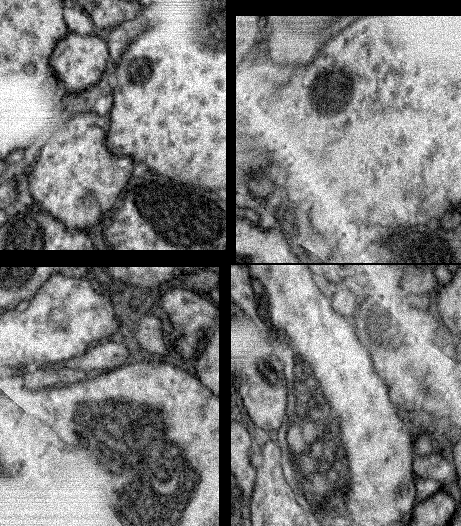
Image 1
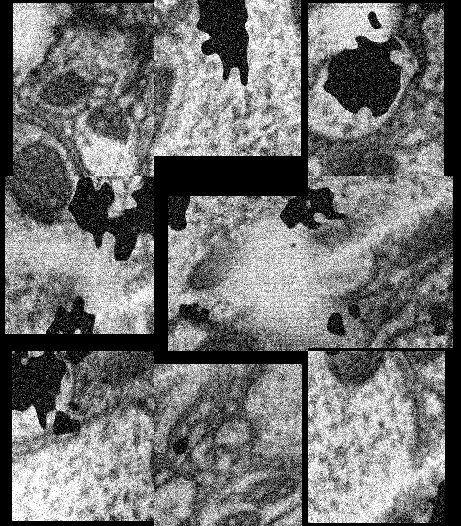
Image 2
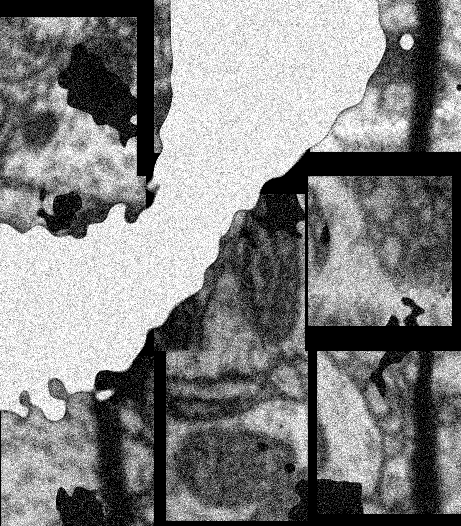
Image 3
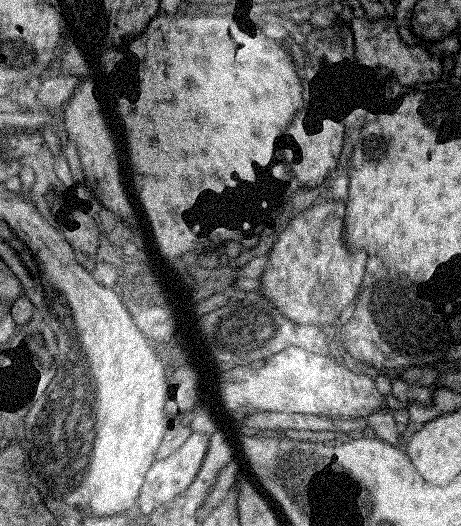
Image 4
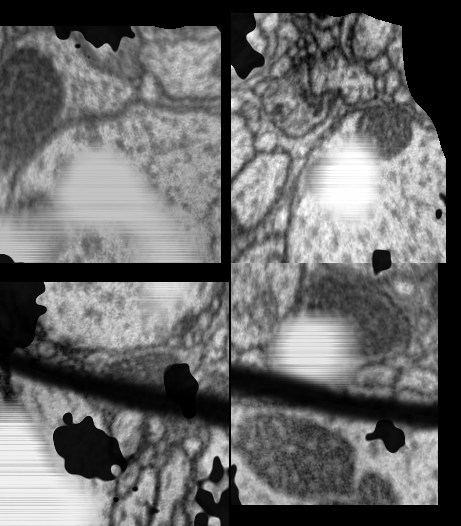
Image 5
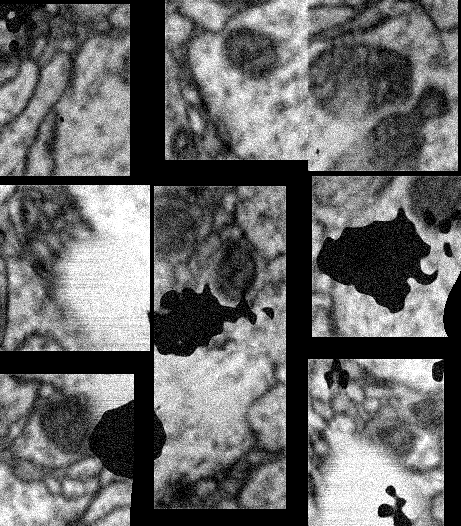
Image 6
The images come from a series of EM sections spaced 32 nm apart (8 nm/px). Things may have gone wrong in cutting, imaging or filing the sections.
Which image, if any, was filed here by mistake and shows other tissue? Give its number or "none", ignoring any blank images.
2

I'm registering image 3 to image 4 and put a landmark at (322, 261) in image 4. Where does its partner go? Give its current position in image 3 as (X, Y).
(7, 200)

